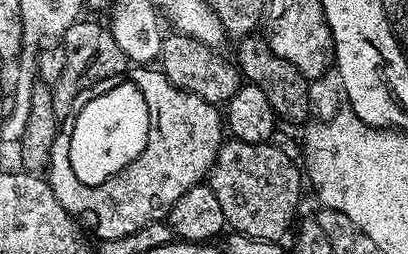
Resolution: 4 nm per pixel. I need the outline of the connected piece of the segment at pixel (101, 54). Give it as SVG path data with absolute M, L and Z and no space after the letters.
M84 20L73 22L71 28L67 28L64 32L63 45L66 50L67 64L64 65L63 74L57 84L53 86L53 107L58 119L61 120L70 117L75 103L85 90L96 87L96 82L105 84L116 79L121 76L116 74L123 73L125 66L127 67L126 56L115 42L115 36L109 28L104 25L101 27L97 22L84 22Z

